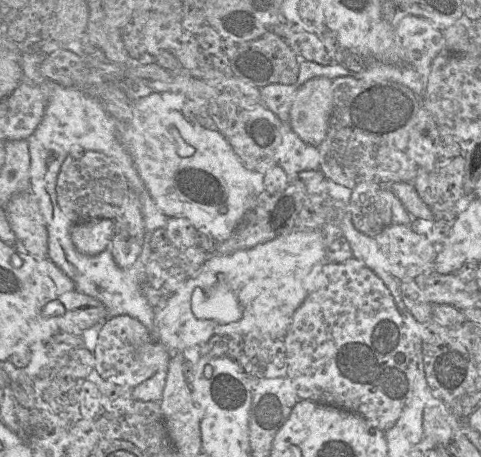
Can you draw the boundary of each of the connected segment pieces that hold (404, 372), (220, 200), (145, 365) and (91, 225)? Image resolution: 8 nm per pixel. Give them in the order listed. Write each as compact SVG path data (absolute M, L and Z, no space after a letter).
M336 211L335 222L329 221L322 228L319 228L325 240L325 246L330 245L335 239L344 236L349 242L353 257L341 262L332 263L327 261L322 271L316 278L316 287L310 293L304 302L295 311L292 323L284 337L286 346L286 364L287 377L293 383L298 398L301 400L310 400L317 403L338 406L340 408L360 414L369 420L374 426L382 431L391 428L403 413L415 387L415 379L418 375L417 355L422 354L421 324L409 312L402 300L400 281L392 274L389 263L384 256L376 238L365 235L358 231L352 223L351 215L347 212L342 220Z
M153 91L133 104L132 120L118 124L119 136L157 207L168 218L187 218L196 230L211 236L216 242L228 239L248 209L254 205L256 197L264 191L265 174L243 164L219 130L210 130L189 121L181 110L168 105L161 93Z
M129 315L107 318L99 331L94 349L96 375L111 383L134 388L166 368L171 352L139 320Z
M100 218L72 224L71 239L82 254L94 256L109 249L114 234L114 219Z

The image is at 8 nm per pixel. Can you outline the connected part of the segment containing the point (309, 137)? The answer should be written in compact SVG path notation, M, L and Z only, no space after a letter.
M315 77L297 91L289 123L307 144L318 147L325 139L333 105L332 80Z

